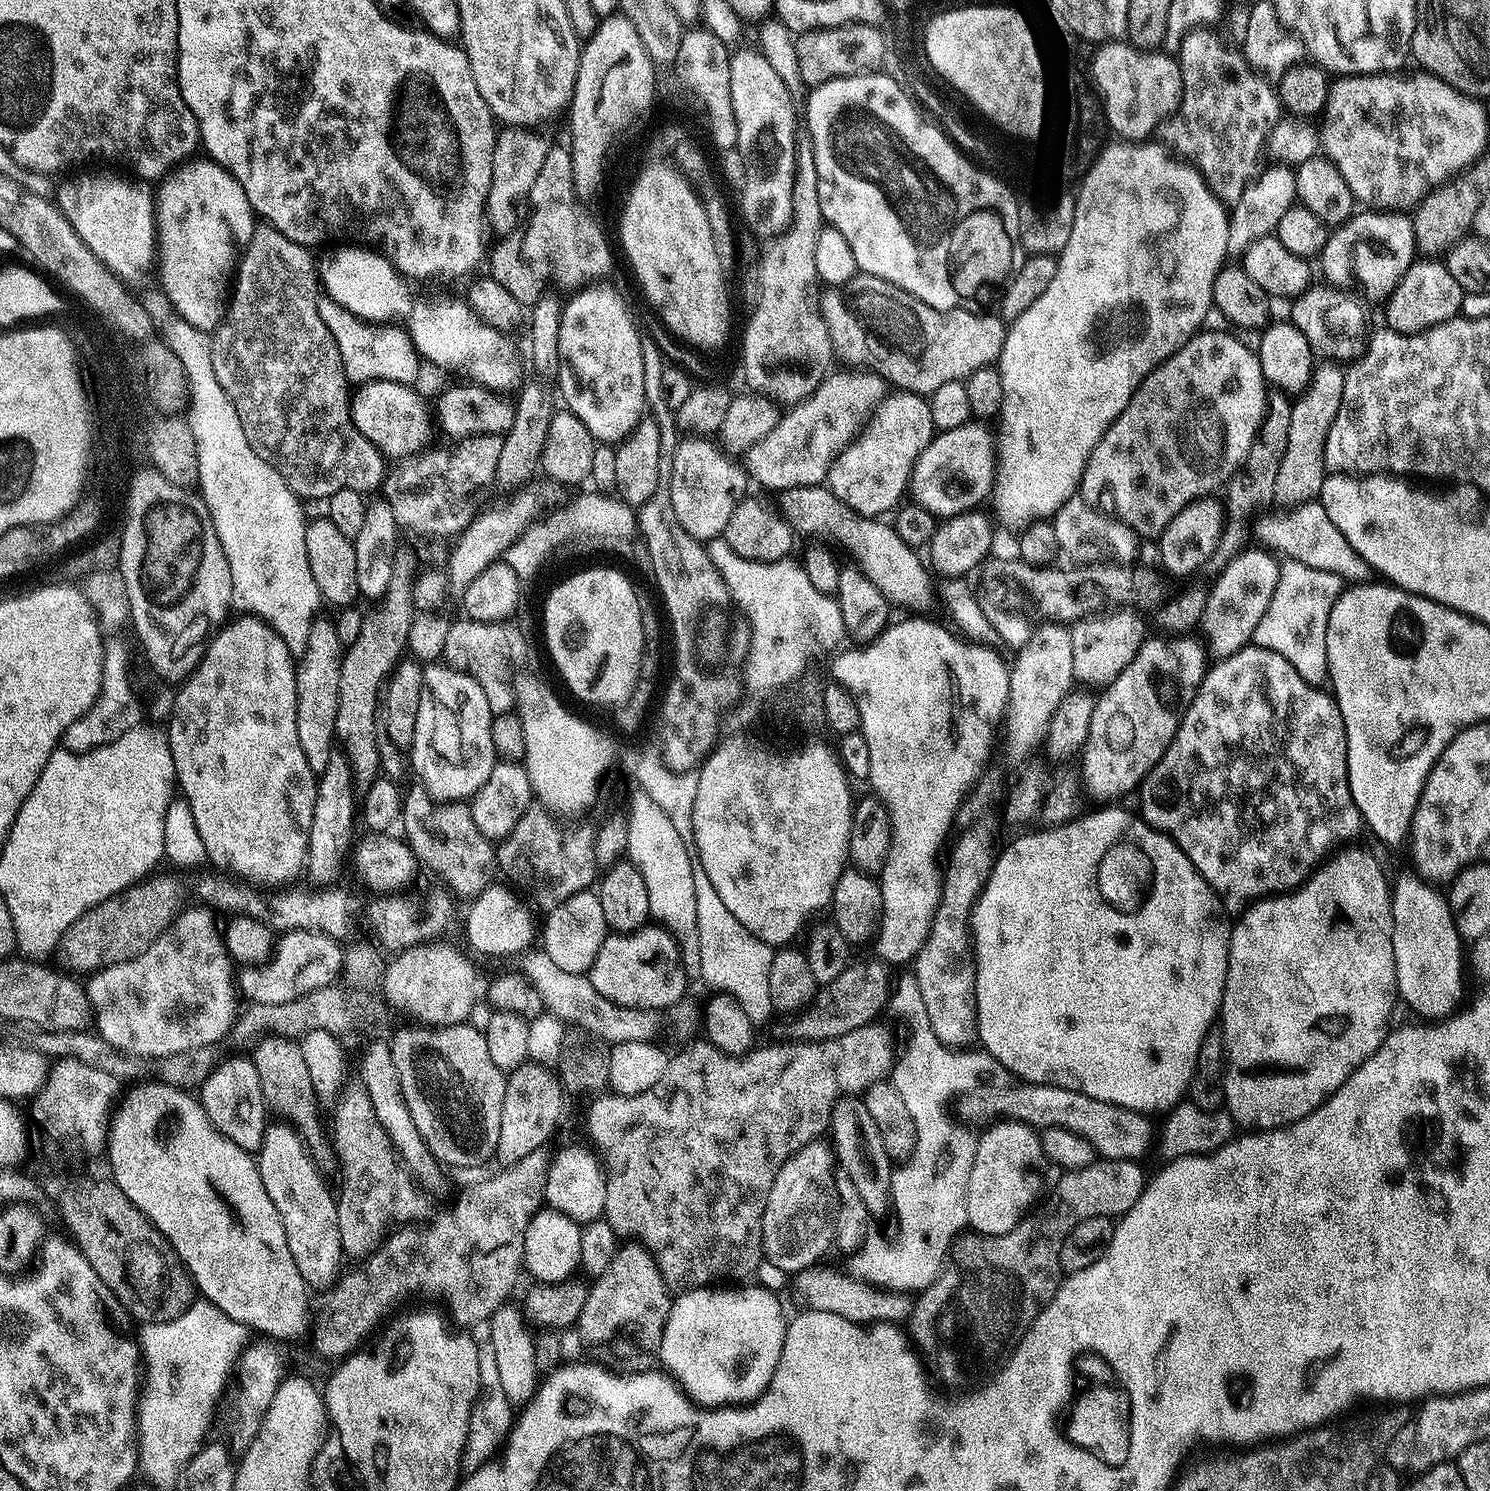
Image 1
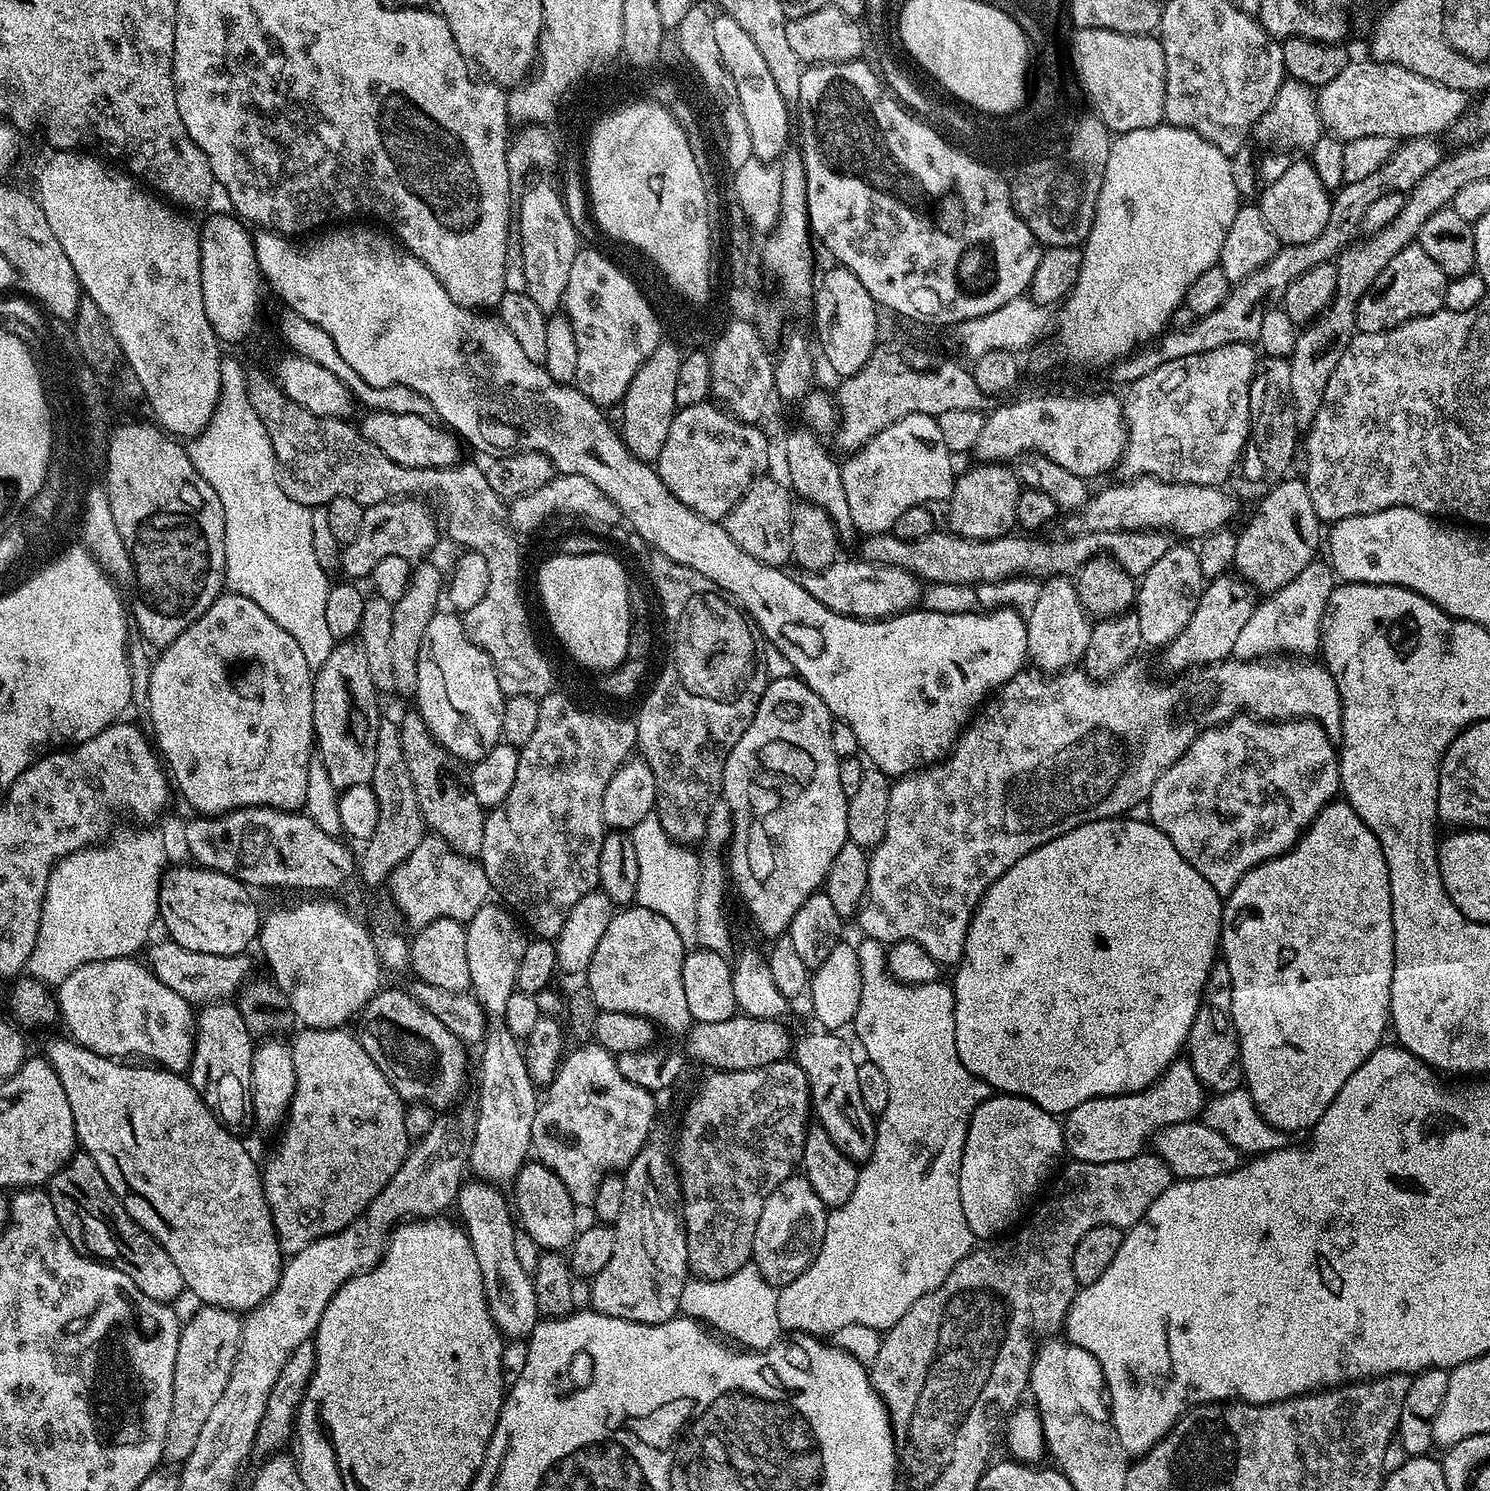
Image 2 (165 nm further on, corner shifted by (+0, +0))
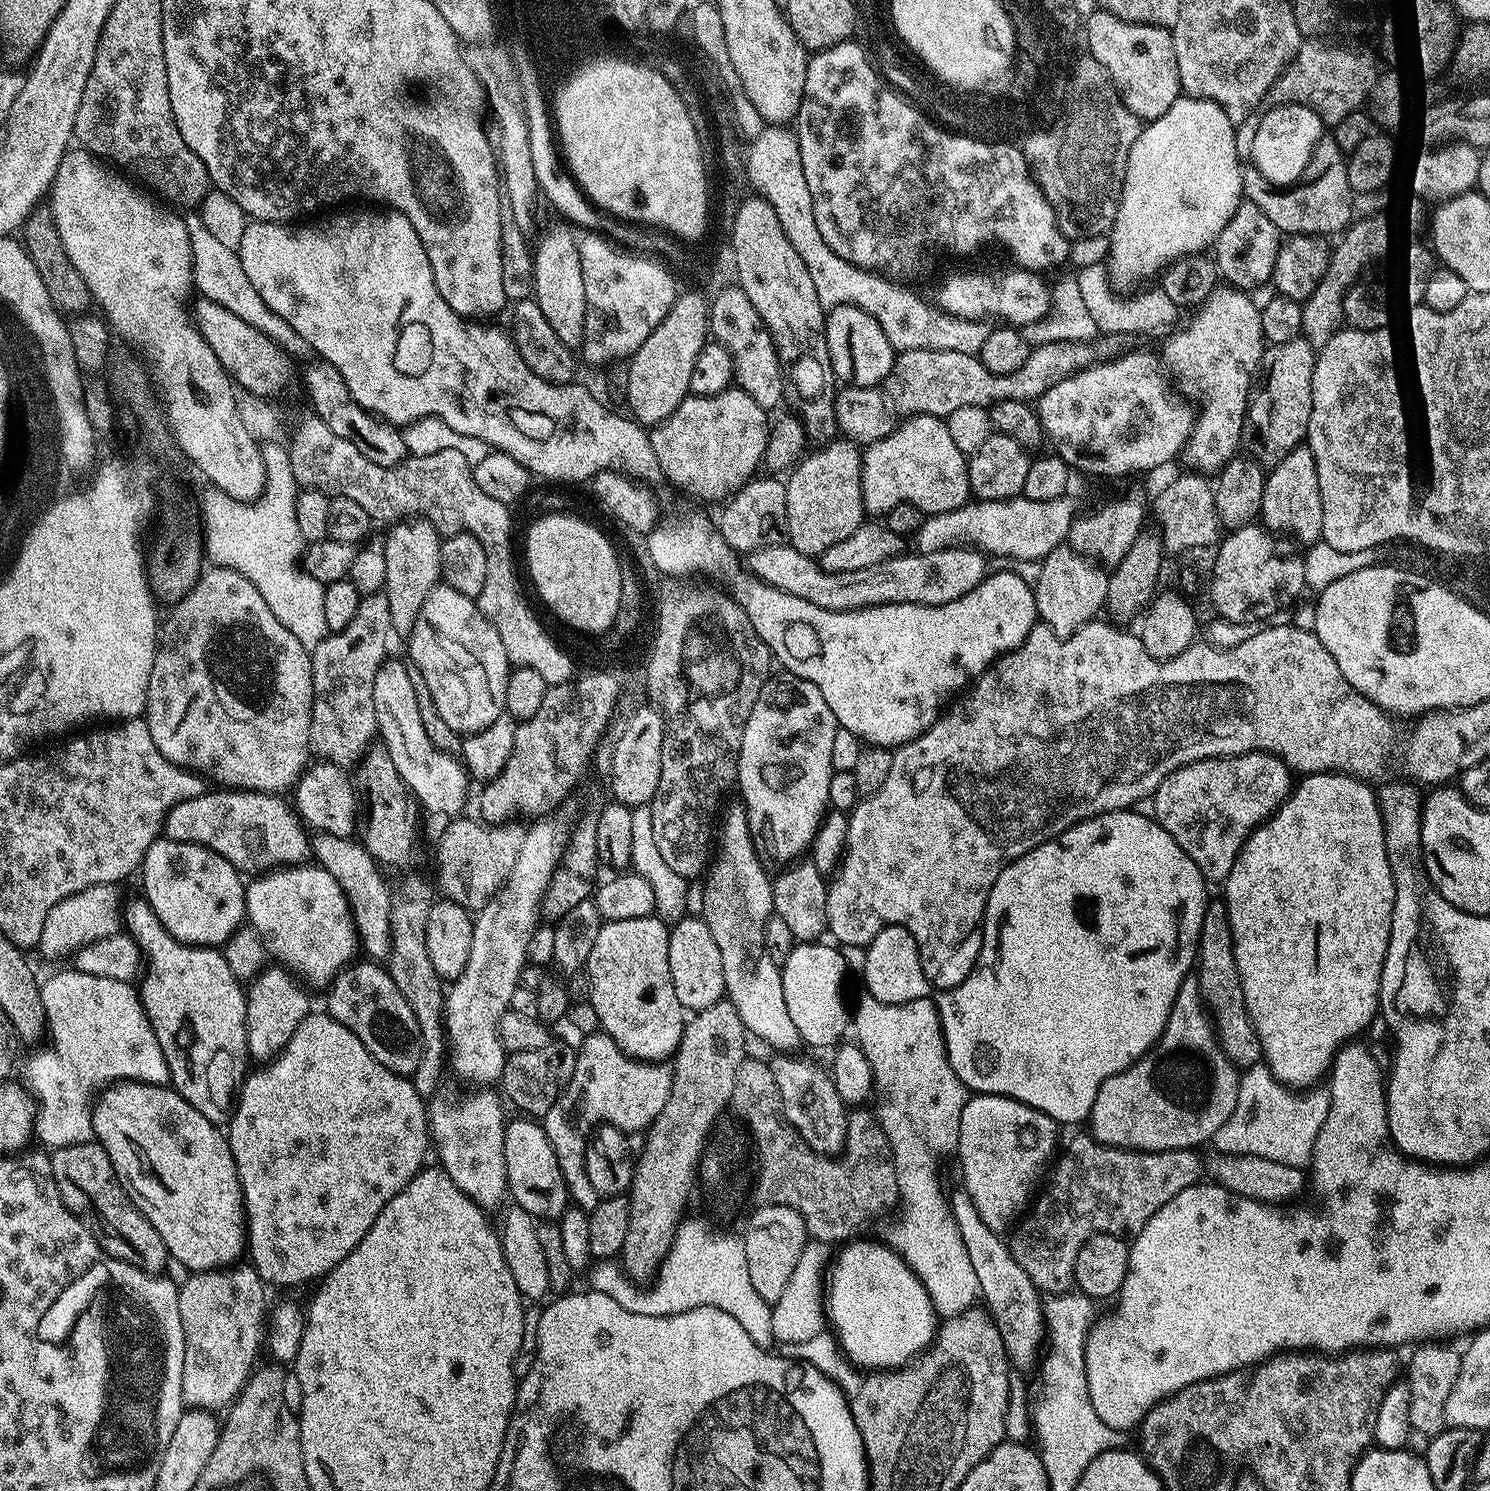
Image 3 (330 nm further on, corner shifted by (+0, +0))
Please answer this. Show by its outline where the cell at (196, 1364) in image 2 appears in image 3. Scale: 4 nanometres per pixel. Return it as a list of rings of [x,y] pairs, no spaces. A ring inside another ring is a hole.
[[[229,1266],[215,1268],[209,1272],[193,1272],[186,1278],[186,1286],[178,1289],[178,1314],[182,1314],[184,1335],[182,1394],[188,1408],[227,1409],[247,1384],[257,1363],[256,1354],[262,1350],[262,1333],[266,1328],[266,1312],[264,1316],[266,1285],[255,1268],[240,1267]]]

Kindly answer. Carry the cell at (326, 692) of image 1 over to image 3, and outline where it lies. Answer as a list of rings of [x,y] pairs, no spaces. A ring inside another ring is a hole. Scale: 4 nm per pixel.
[[[316,832],[310,840],[312,856],[319,867],[325,868],[342,886],[344,897],[348,899],[348,909],[352,911],[352,921],[356,927],[356,938],[365,957],[376,962],[384,962],[391,954],[391,906],[393,893],[384,881],[381,865],[372,859],[363,844],[347,836],[335,836]]]

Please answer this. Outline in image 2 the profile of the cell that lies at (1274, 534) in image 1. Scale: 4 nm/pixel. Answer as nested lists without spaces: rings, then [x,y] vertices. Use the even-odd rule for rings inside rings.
[[[1138,476],[1125,479],[1124,484],[1112,484],[1100,493],[1093,495],[1079,513],[1071,517],[1068,532],[1081,534],[1083,532],[1150,532],[1163,530],[1169,534],[1177,532],[1180,536],[1196,536],[1203,538],[1217,532],[1219,528],[1229,527],[1236,516],[1237,501],[1220,486],[1198,486],[1197,484],[1171,484],[1153,476]]]

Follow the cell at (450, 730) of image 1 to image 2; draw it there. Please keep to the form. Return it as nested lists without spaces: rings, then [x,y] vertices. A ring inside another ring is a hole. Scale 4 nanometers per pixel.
[[[437,611],[436,616],[430,618],[430,626],[426,626],[426,634],[422,637],[422,650],[418,650],[418,686],[414,703],[432,737],[450,755],[461,762],[475,762],[483,758],[495,744],[501,743],[502,710],[506,697],[498,686],[490,654],[486,654],[486,650],[479,648],[464,633],[463,619],[455,611],[444,611]]]

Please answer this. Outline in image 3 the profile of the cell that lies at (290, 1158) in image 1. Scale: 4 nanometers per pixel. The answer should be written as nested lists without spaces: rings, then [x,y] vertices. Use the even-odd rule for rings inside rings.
[[[268,966],[247,985],[246,995],[246,1046],[249,1057],[256,1062],[267,1062],[294,1038],[294,1030],[310,1014],[309,989],[283,966]]]

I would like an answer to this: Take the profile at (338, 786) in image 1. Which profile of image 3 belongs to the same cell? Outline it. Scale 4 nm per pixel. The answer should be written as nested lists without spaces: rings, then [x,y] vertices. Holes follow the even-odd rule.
[[[383,591],[360,597],[360,605],[346,630],[331,633],[317,648],[311,649],[312,658],[312,721],[310,722],[310,748],[321,761],[345,770],[359,764],[361,756],[377,739],[376,711],[374,710],[374,676],[383,666],[388,652],[388,636],[392,632],[390,602]]]

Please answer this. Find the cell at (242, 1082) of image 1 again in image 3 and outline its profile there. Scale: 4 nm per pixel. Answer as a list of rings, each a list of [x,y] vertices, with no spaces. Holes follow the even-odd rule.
[[[143,898],[132,900],[129,904],[127,901],[123,905],[122,924],[146,961],[146,971],[139,981],[138,991],[144,1013],[158,1038],[158,1046],[162,1046],[171,1087],[176,1089],[182,1099],[190,1102],[190,1106],[194,1106],[198,1114],[206,1114],[212,1124],[227,1125],[234,1111],[234,1101],[240,1086],[250,1068],[246,1046],[248,998],[242,983],[227,966],[226,958],[219,947],[202,948],[198,944],[183,944],[181,940],[174,939],[162,926],[158,914],[154,914],[152,907]]]

